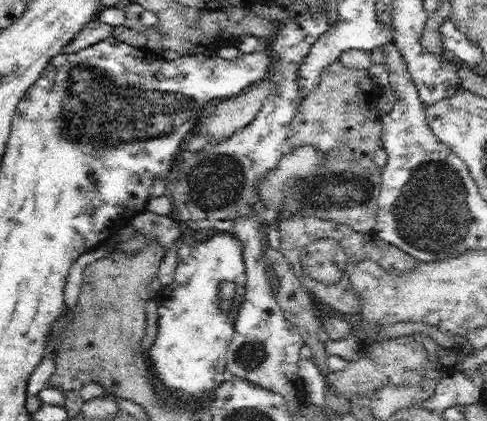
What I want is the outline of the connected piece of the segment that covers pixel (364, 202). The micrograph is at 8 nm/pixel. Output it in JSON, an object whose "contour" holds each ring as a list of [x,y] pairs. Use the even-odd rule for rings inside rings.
{"contour":[[[338,59],[321,71],[320,81],[301,101],[289,125],[287,139],[292,150],[310,145],[328,156],[328,161],[318,171],[286,187],[281,201],[282,215],[314,216],[361,232],[375,229],[383,173],[374,162],[383,130],[382,115],[376,103],[380,95],[382,89],[370,79],[366,69],[346,67]]]}

